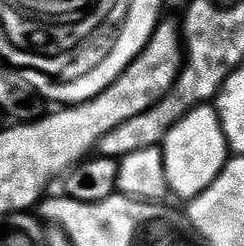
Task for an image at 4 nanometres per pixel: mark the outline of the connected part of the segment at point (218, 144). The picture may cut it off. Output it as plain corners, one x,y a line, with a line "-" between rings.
197,109
182,118
165,133
162,140
162,170
167,190
176,195
191,197
206,185
214,181
214,177
226,162
226,144
224,134
220,132
220,120
211,110

